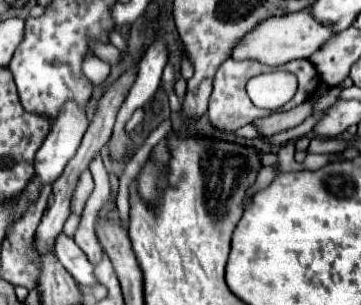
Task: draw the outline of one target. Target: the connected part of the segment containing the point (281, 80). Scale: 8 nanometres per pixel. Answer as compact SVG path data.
M272 71L266 75L252 77L246 85L248 97L260 109L276 111L286 105L296 93L296 77L284 71Z

